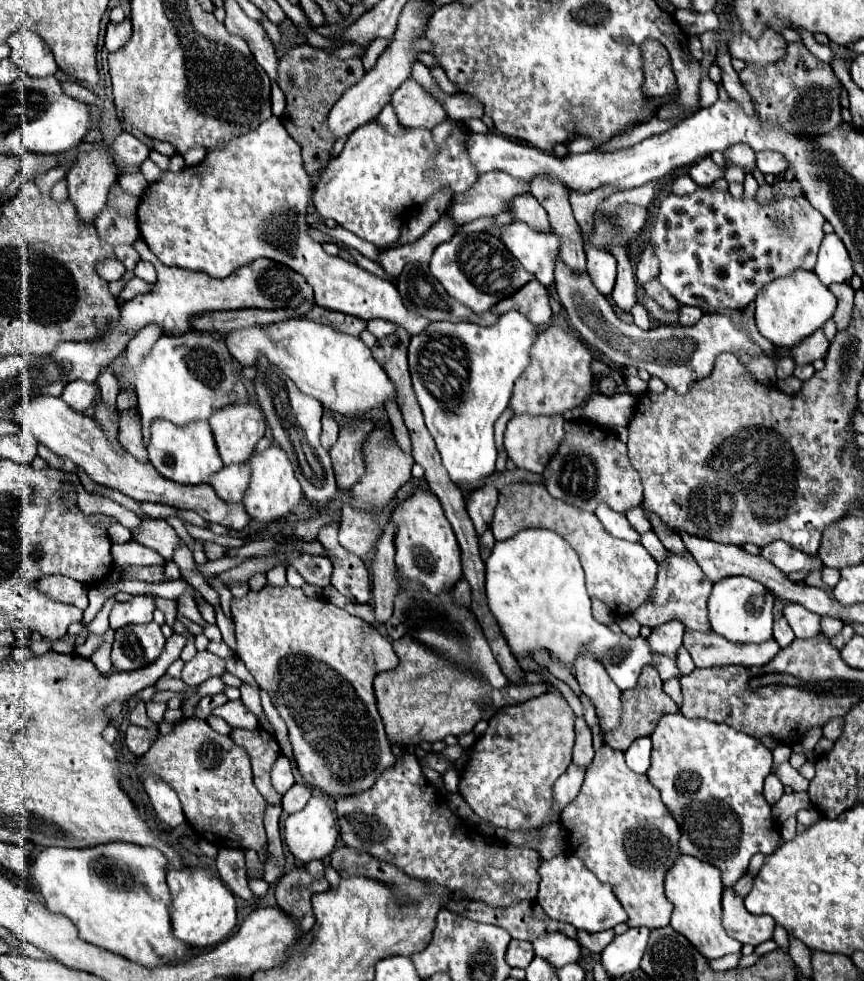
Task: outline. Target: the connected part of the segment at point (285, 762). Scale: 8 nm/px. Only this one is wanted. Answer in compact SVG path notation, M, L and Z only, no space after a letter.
M279 755L277 761L271 767L271 783L273 783L275 791L281 793L281 795L287 793L289 787L295 783L293 773L291 773L291 765L289 765L289 759L285 755Z

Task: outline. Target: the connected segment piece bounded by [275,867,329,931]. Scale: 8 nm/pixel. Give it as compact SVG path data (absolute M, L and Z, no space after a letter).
M297 867L279 879L275 885L275 899L283 911L299 919L303 931L309 931L315 923L311 911L311 895L327 889L327 879L313 879L309 873L305 873L305 867Z

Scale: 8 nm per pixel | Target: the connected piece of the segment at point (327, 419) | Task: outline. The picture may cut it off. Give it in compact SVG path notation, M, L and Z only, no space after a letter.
M325 413L323 415L323 431L321 431L321 445L329 451L331 445L337 441L337 433L339 433L339 425L335 421L333 415Z

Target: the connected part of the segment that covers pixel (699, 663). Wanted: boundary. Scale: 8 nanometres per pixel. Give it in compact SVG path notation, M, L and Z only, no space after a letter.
M687 629L683 635L683 647L691 653L695 667L761 667L769 663L781 649L775 639L761 645L739 645L715 633L701 633L691 629Z

